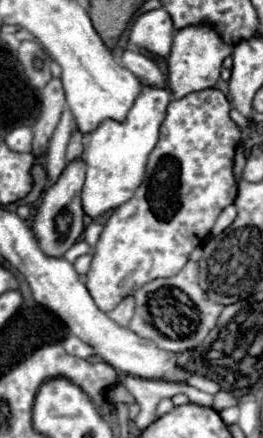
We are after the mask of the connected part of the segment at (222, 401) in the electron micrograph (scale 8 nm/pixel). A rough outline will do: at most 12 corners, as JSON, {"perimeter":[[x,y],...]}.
{"perimeter":[[219,390],[215,394],[217,412],[237,404],[231,392]]}

